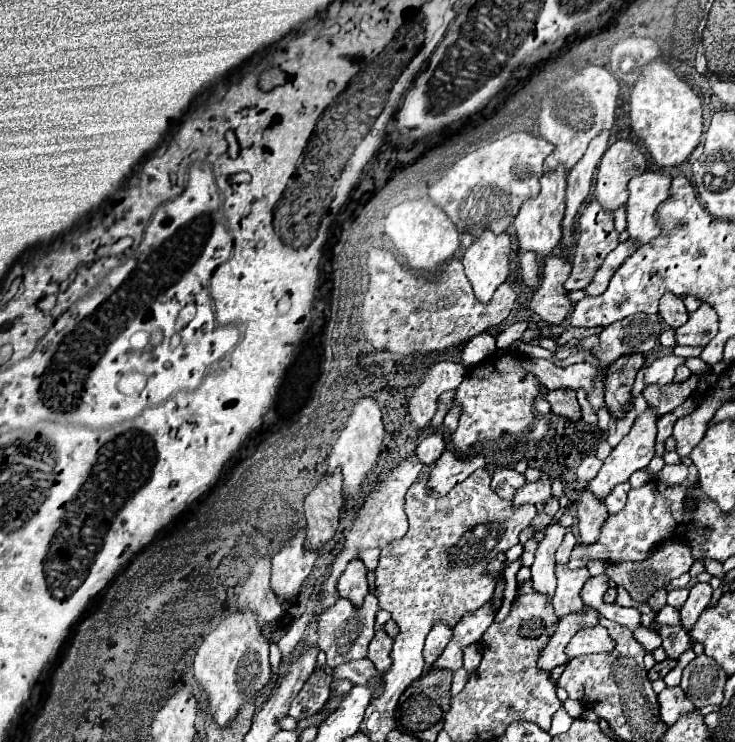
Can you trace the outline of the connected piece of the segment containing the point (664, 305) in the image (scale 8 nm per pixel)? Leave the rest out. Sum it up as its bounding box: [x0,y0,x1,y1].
[659,292,689,328]

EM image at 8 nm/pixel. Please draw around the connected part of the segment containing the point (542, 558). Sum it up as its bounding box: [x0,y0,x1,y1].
[531,520,565,598]

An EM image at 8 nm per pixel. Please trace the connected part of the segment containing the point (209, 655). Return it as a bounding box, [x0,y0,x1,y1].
[193,608,271,726]

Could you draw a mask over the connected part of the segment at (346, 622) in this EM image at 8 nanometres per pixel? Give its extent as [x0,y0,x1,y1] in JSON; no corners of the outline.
[317,594,379,666]

